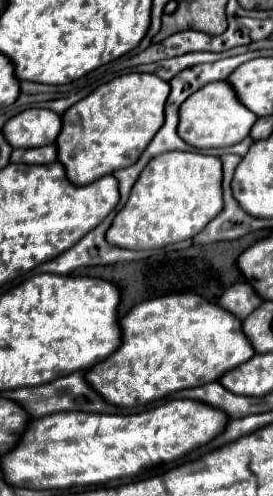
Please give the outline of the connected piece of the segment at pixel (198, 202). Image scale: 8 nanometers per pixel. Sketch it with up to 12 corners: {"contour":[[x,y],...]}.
{"contour":[[165,152],[107,240],[151,250],[221,212],[221,160]]}

